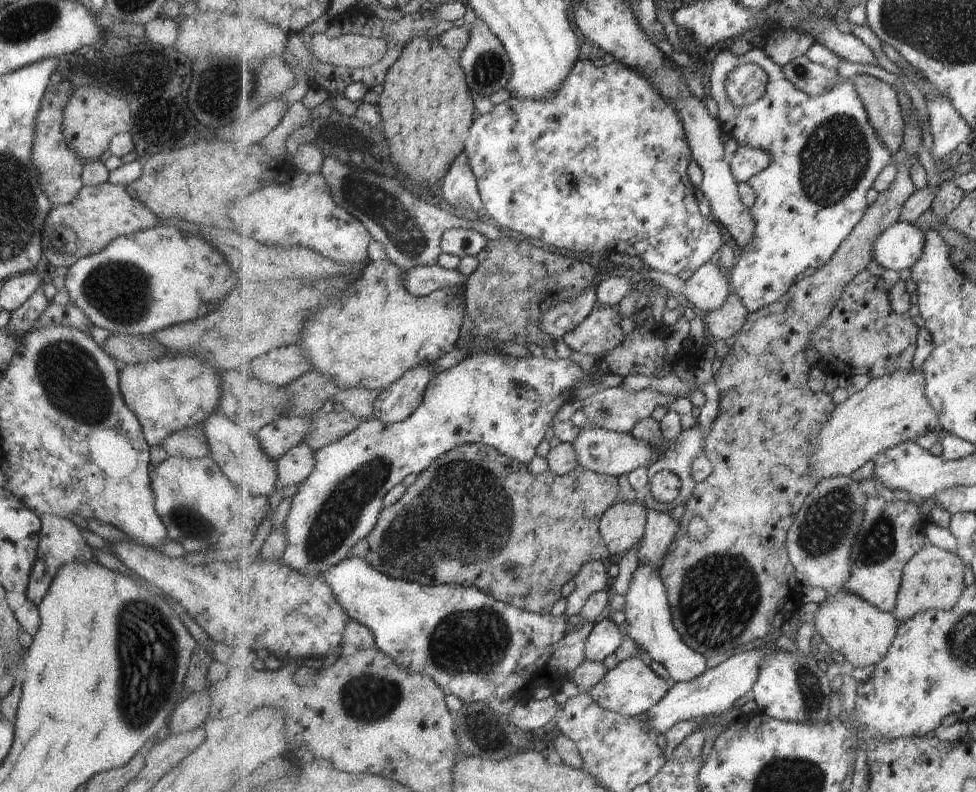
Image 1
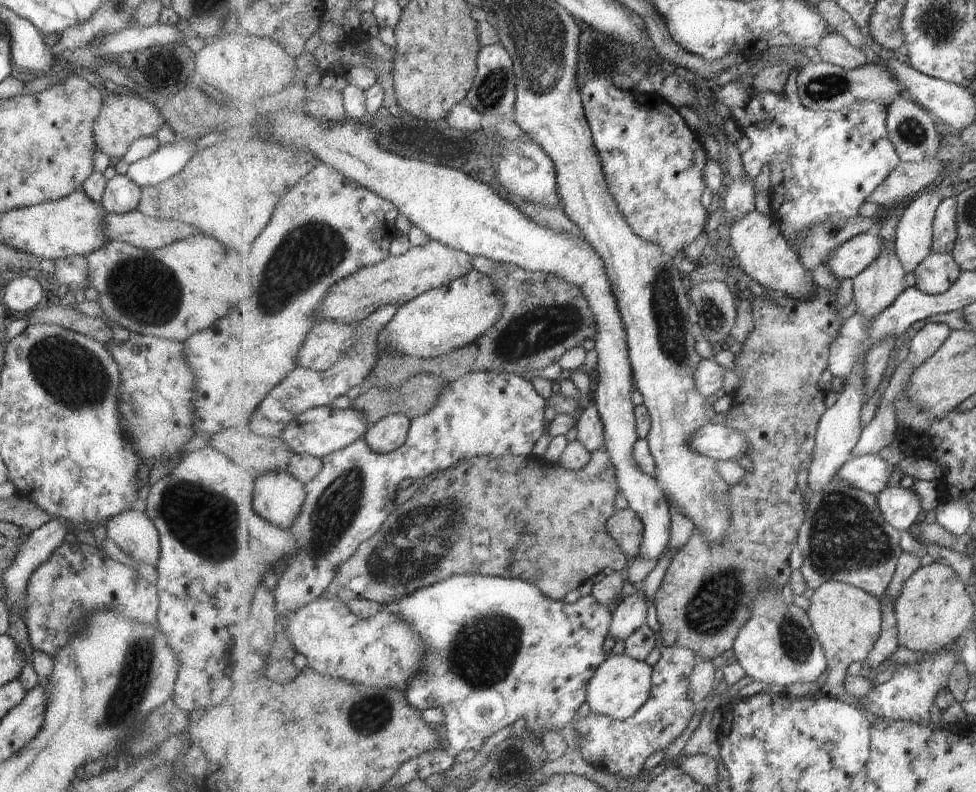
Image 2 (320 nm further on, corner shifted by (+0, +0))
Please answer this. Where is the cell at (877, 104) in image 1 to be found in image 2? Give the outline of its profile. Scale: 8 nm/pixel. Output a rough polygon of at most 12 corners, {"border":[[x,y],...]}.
{"border":[[831,30],[816,44],[819,59],[847,70],[873,57]]}

